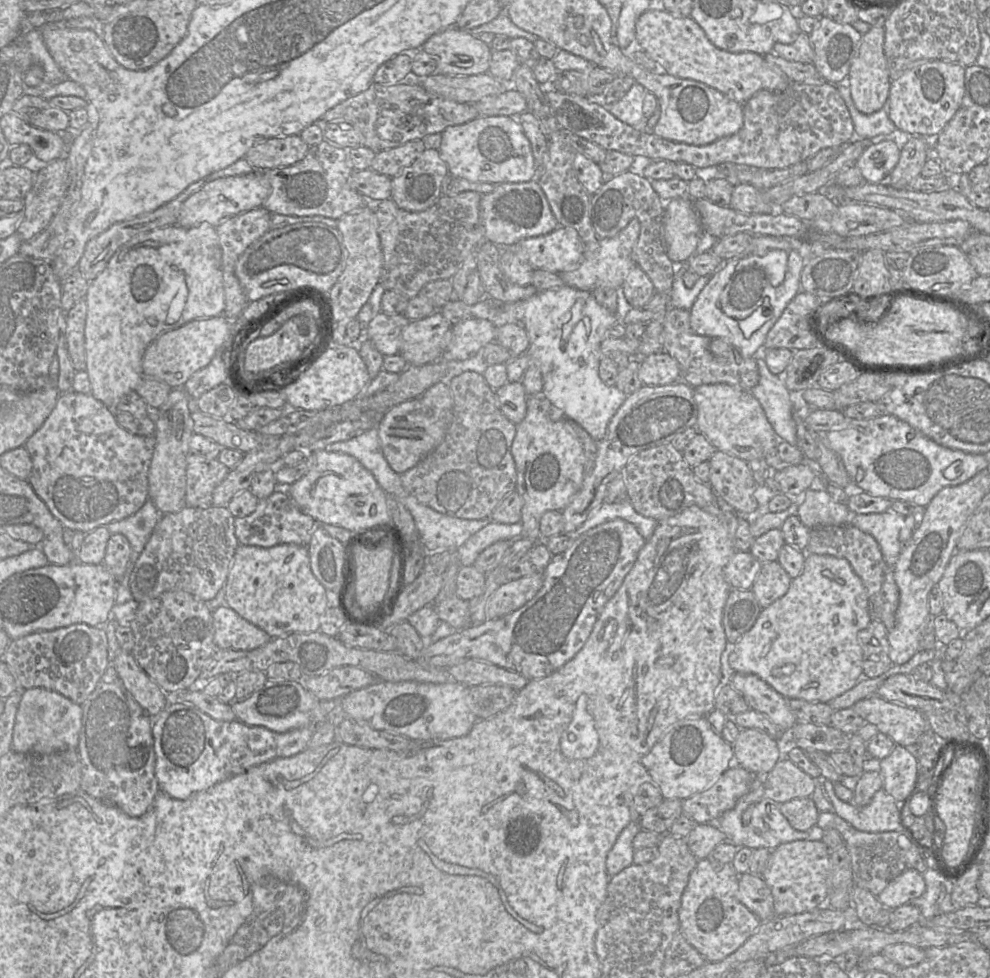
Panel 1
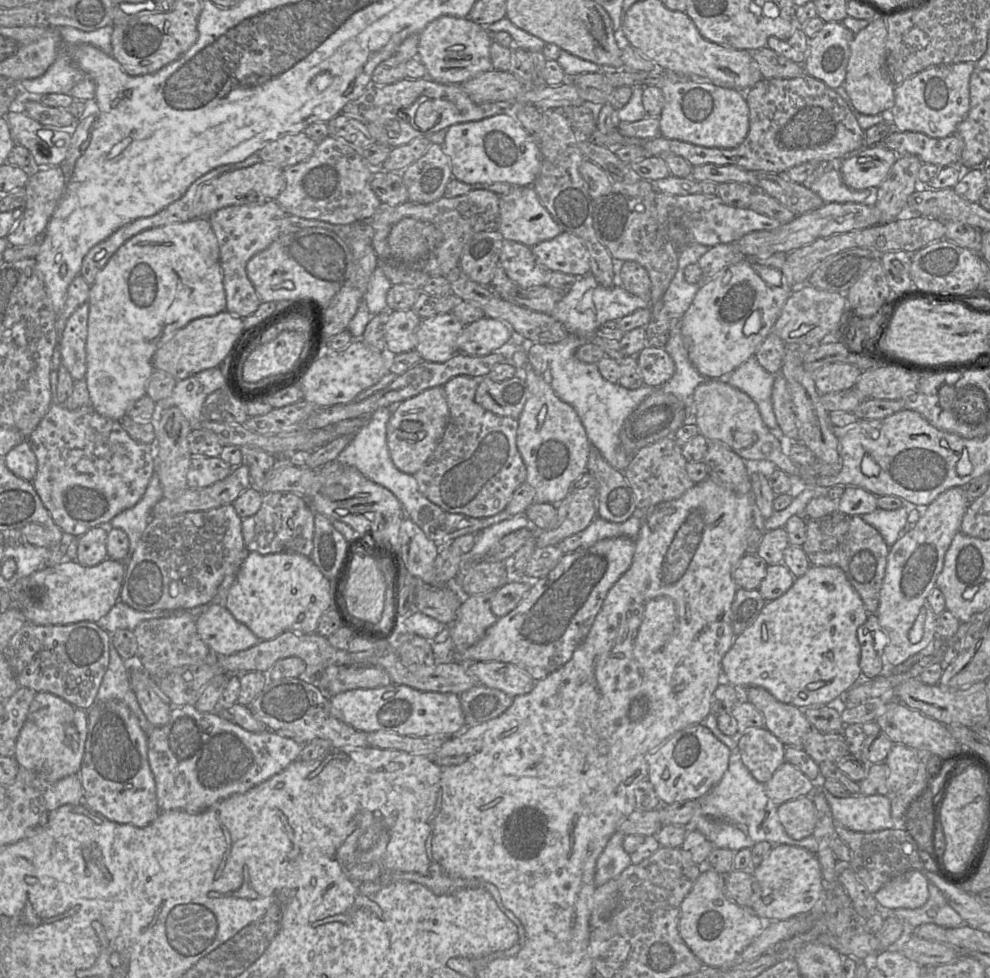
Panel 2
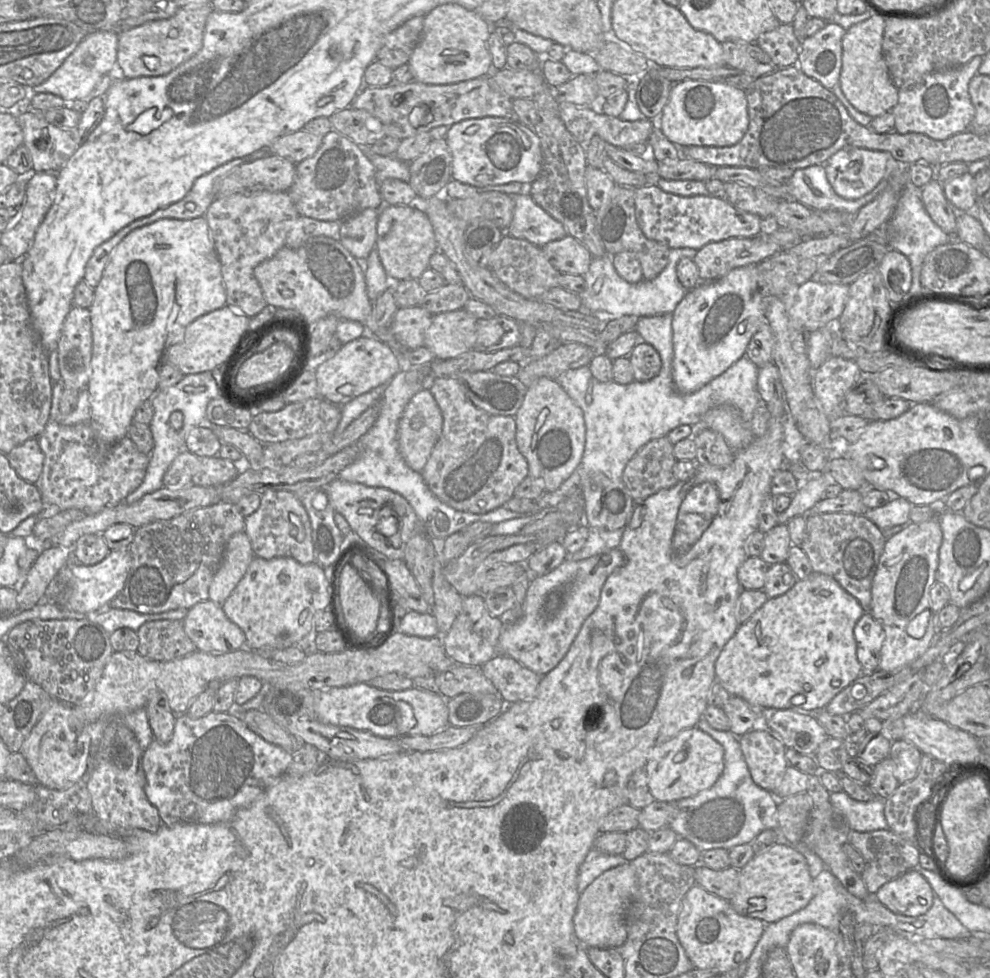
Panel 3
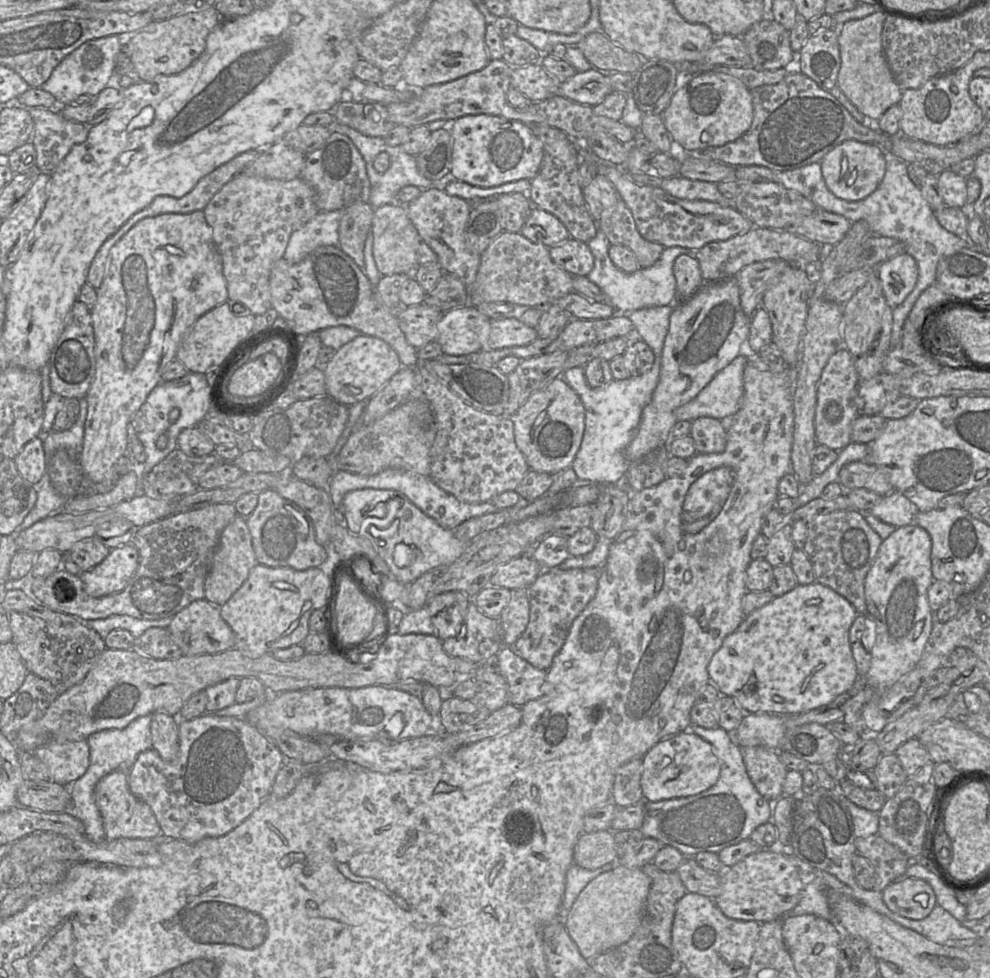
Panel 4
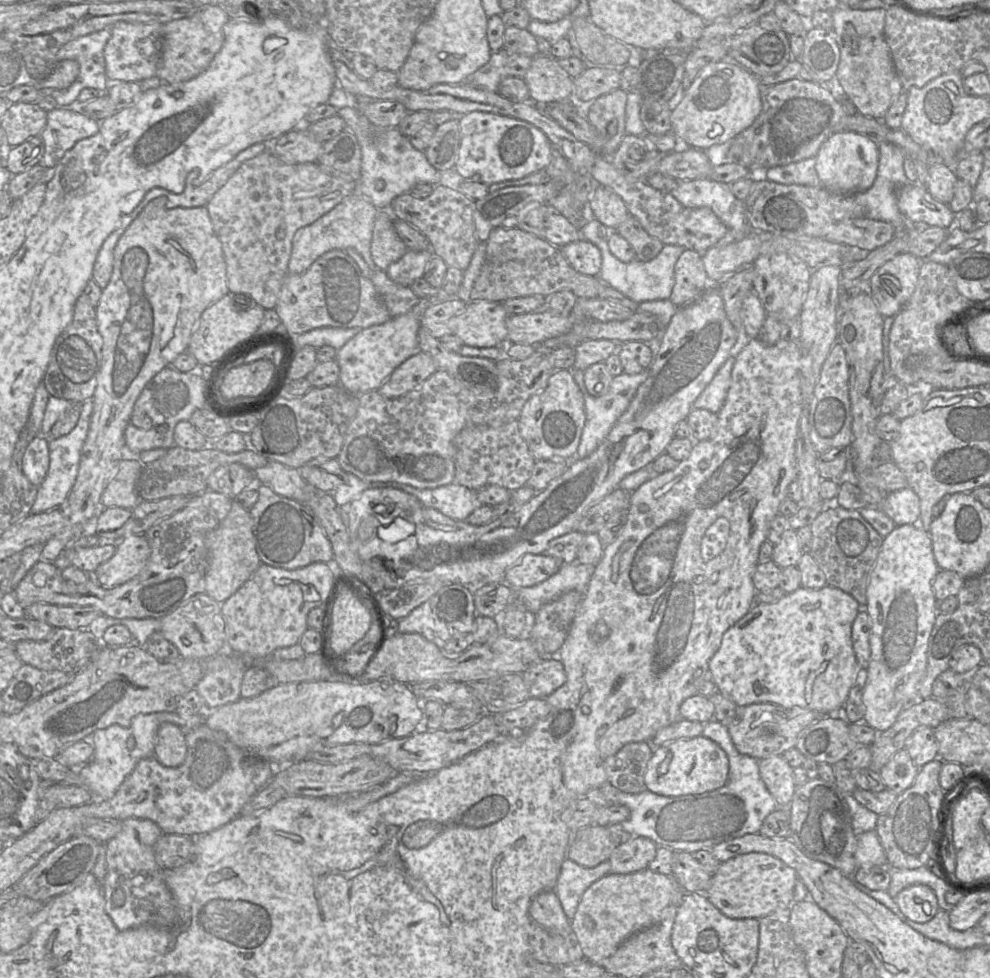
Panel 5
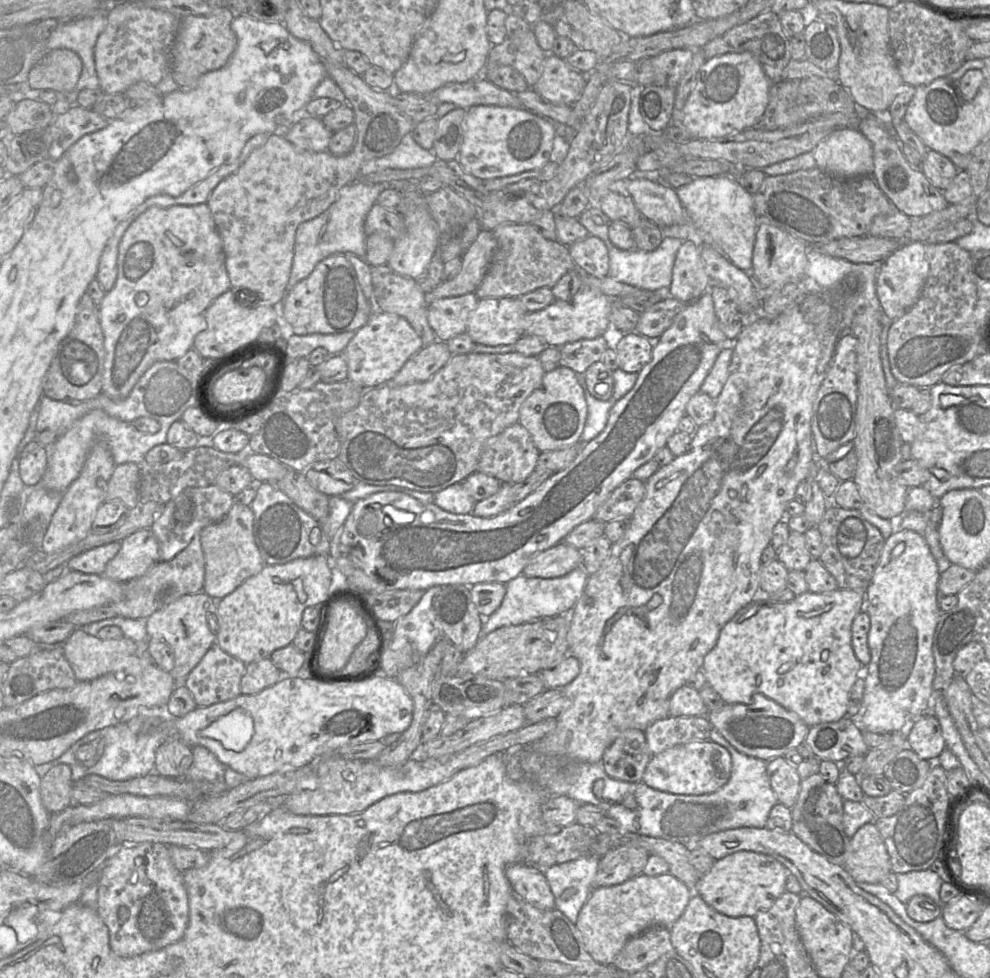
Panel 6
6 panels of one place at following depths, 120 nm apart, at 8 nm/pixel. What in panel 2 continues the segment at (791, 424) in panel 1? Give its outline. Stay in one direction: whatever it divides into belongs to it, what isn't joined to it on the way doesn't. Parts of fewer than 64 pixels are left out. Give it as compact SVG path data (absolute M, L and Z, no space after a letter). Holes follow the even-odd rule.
M752 356L736 368L731 374L725 378L716 378L726 381L729 385L746 393L757 405L761 418L764 424L769 428L777 428L776 417L773 411L772 404L772 389L775 380L775 375L767 372L758 362L758 360Z

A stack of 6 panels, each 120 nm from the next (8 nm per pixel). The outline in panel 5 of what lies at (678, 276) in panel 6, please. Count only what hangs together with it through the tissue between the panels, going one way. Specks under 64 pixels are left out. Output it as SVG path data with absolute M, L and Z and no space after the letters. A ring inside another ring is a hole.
M685 249L674 266L675 283L669 297L676 307L683 307L697 300L710 286L702 254Z

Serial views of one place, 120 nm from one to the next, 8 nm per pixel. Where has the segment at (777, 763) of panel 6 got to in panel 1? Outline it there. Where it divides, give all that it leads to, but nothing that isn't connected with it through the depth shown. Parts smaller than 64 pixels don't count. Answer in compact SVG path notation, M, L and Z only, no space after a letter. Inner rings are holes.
M754 728L740 729L733 751L735 762L756 777L764 777L785 754L781 742Z

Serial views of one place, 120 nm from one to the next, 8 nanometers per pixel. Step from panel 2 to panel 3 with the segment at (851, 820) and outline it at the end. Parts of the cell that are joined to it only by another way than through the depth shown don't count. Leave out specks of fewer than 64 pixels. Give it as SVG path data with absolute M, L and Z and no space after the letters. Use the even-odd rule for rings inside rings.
M844 791L830 793L832 807L840 810L847 818L851 830L872 832L888 829L884 814L884 800L876 797L867 802L852 799Z

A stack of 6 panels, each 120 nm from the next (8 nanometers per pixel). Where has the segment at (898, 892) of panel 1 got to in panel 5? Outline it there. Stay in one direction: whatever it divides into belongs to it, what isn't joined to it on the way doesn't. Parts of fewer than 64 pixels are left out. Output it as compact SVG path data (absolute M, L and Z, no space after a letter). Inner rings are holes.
M923 884L906 887L897 894L894 901L901 913L916 923L930 921L939 910L934 891Z

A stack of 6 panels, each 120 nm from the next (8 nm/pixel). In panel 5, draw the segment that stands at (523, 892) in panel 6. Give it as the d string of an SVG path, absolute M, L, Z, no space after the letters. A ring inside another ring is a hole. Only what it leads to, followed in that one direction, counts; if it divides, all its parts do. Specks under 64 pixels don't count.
M544 891L535 896L528 913L532 922L536 922L548 932L565 938L574 938L571 921L565 915L554 891Z

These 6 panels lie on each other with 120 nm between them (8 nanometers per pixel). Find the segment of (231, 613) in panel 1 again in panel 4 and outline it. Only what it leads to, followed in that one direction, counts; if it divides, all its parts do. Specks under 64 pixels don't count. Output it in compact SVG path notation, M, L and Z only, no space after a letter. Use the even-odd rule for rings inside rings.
M204 598L190 603L172 617L167 629L183 655L215 654L234 647L234 633L221 617L220 607Z

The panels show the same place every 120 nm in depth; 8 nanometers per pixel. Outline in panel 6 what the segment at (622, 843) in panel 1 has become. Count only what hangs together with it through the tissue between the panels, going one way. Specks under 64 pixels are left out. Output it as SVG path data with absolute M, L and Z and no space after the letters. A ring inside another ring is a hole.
M584 856L542 868L555 898L555 908L573 923L576 923L592 892L592 881L597 873L600 858Z

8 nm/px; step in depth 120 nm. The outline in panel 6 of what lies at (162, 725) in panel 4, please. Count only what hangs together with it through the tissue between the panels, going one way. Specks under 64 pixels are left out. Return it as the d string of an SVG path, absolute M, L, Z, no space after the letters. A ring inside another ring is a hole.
M175 737L156 750L154 771L167 778L183 779L192 761L192 748Z

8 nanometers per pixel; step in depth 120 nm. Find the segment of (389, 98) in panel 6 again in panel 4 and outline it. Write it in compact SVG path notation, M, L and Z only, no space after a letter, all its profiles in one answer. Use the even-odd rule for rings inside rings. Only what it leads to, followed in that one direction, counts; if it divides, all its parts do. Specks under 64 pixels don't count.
M239 173L237 174L232 180L230 180L228 183L226 183L213 197L212 199L209 201L209 203L207 204L207 206L204 208L204 215L205 215L205 219L207 221L207 224L211 227L212 229L212 233L213 233L213 240L215 243L215 246L221 256L221 260L222 260L222 271L223 271L223 275L225 277L226 280L226 284L227 284L227 290L228 290L228 303L237 303L240 304L241 306L238 306L238 308L240 308L240 311L236 311L237 312L244 312L245 313L251 313L255 316L257 315L261 315L263 313L265 313L266 311L268 311L270 308L272 308L272 303L271 303L271 293L270 293L270 284L269 284L269 277L270 277L270 272L271 269L273 267L273 265L280 259L284 258L284 253L286 251L286 248L288 246L291 234L301 228L304 224L306 224L309 220L311 220L314 216L316 216L320 211L315 203L315 191L312 188L311 185L309 185L301 176L292 179L292 180L279 180L279 179L267 179L267 178L262 178L262 177L258 177L258 176L249 176L246 175L244 173Z

